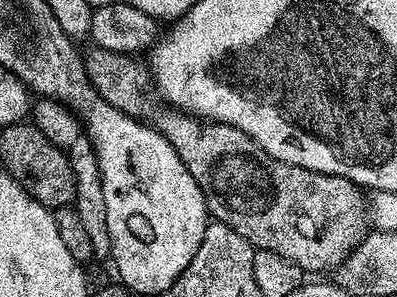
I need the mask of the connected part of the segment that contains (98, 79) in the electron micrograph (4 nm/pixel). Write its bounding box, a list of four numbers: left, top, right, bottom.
[83,46,366,274]

